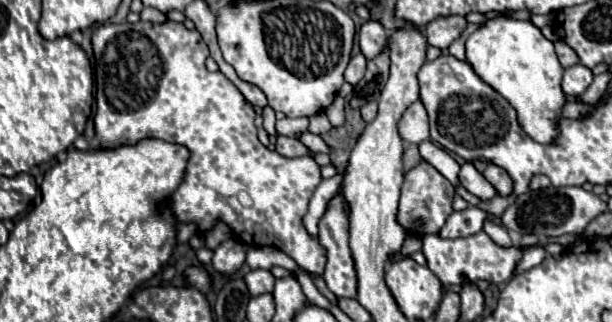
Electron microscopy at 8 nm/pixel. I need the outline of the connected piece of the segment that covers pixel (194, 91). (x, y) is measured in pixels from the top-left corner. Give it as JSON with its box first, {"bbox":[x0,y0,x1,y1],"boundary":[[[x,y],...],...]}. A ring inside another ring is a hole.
{"bbox":[93,21,327,277],"boundary":[[[139,21],[121,25],[103,23],[93,31],[93,51],[97,83],[95,133],[101,139],[101,147],[137,143],[145,137],[157,137],[169,143],[185,145],[191,151],[191,159],[187,163],[185,181],[173,195],[173,211],[177,221],[195,221],[201,233],[211,229],[217,221],[223,221],[243,243],[277,247],[295,259],[305,271],[323,277],[327,251],[305,231],[301,223],[301,217],[307,211],[307,203],[321,183],[321,167],[309,155],[287,159],[277,151],[269,151],[261,145],[257,139],[253,107],[245,101],[239,89],[225,75],[221,75],[221,71],[207,71],[205,59],[209,57],[209,47],[197,29],[187,29],[183,23],[173,21]],[[241,191],[251,197],[251,207],[243,207],[239,203]]]}

